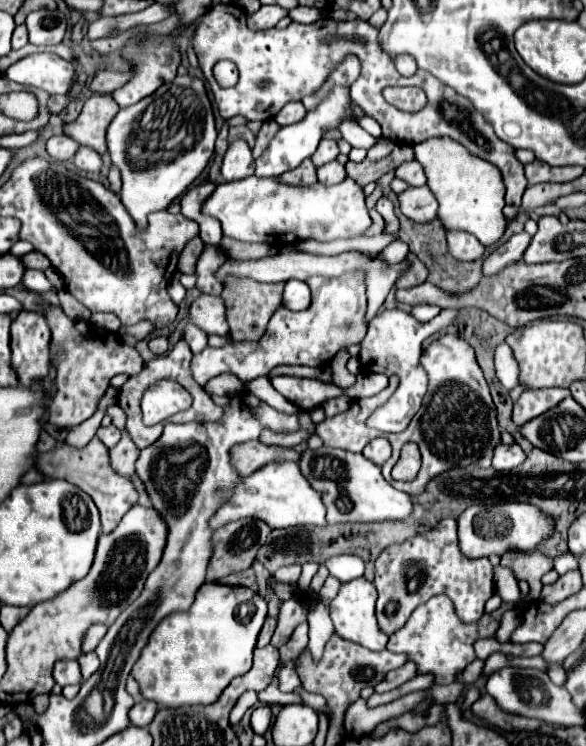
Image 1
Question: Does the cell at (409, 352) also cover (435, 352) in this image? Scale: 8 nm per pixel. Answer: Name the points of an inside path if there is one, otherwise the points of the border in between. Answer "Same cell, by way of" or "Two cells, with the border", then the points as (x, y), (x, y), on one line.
Two cells, with the border (401, 432), (408, 428), (416, 413), (420, 410), (423, 398), (427, 393), (427, 386), (429, 386), (429, 377), (420, 365), (420, 357), (425, 345)

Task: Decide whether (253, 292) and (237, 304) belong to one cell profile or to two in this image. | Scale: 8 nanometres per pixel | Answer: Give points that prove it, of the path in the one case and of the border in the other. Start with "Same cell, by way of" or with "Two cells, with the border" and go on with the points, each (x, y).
Same cell, by way of (245, 296)

